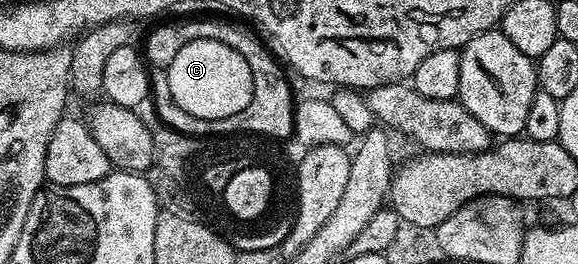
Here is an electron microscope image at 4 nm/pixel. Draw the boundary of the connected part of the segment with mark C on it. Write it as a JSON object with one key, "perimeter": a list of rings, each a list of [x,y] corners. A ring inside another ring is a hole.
{"perimeter":[[[197,39],[193,43],[185,43],[177,55],[173,55],[173,63],[165,70],[167,89],[171,92],[170,104],[176,109],[185,111],[197,119],[220,121],[229,115],[241,113],[253,99],[253,75],[249,71],[249,63],[233,47],[213,39]]]}

